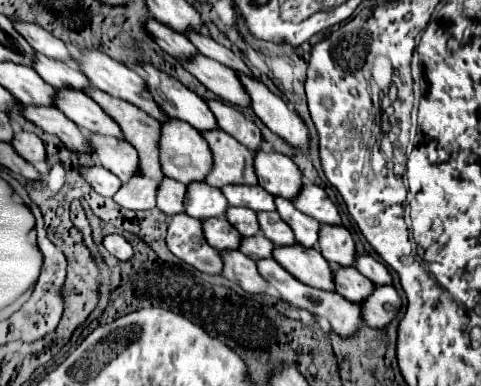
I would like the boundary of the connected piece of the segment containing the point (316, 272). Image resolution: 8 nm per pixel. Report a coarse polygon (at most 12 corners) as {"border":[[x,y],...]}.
{"border":[[276,246],[272,256],[300,282],[334,290],[332,268],[316,248]]}

